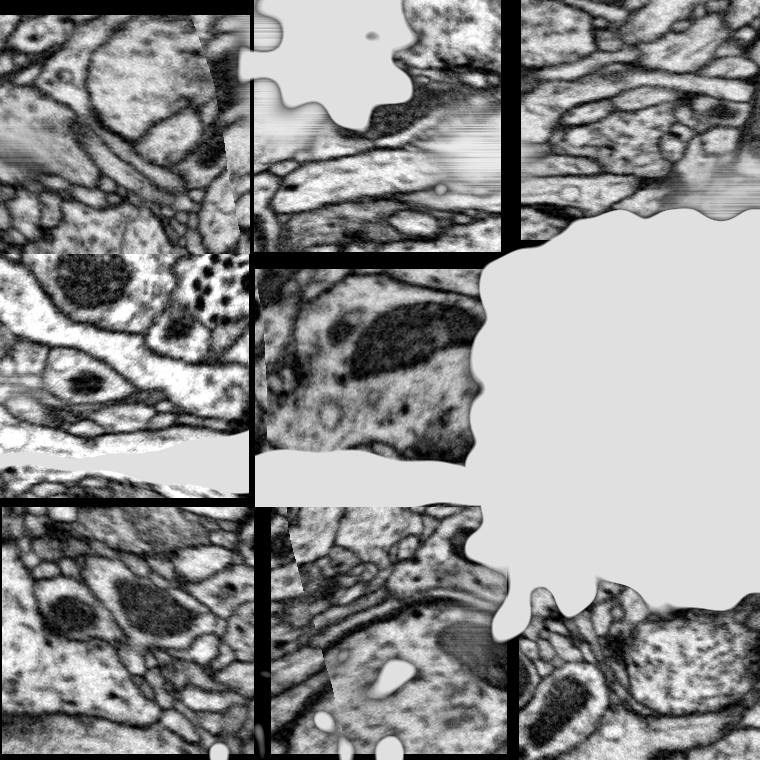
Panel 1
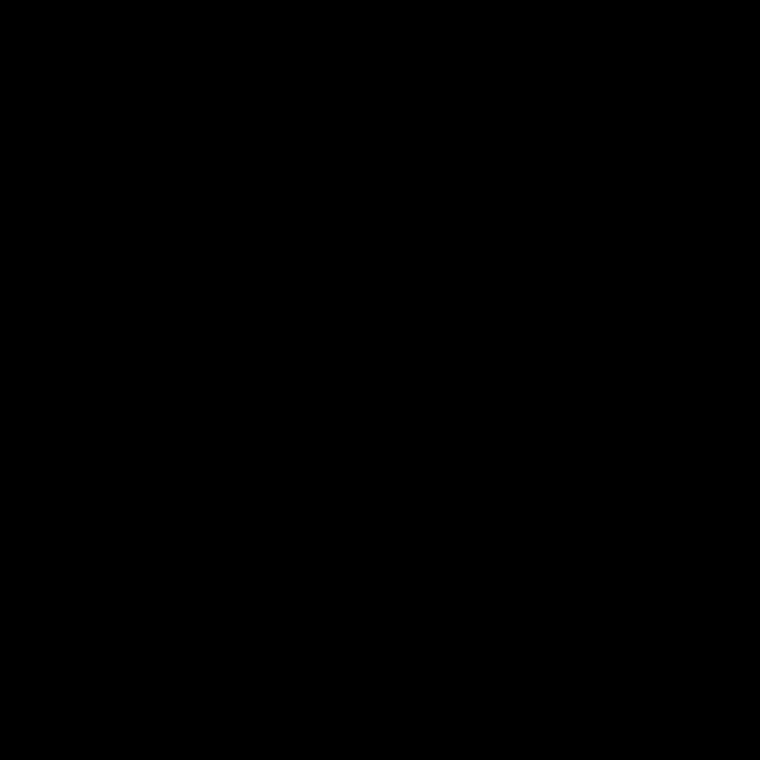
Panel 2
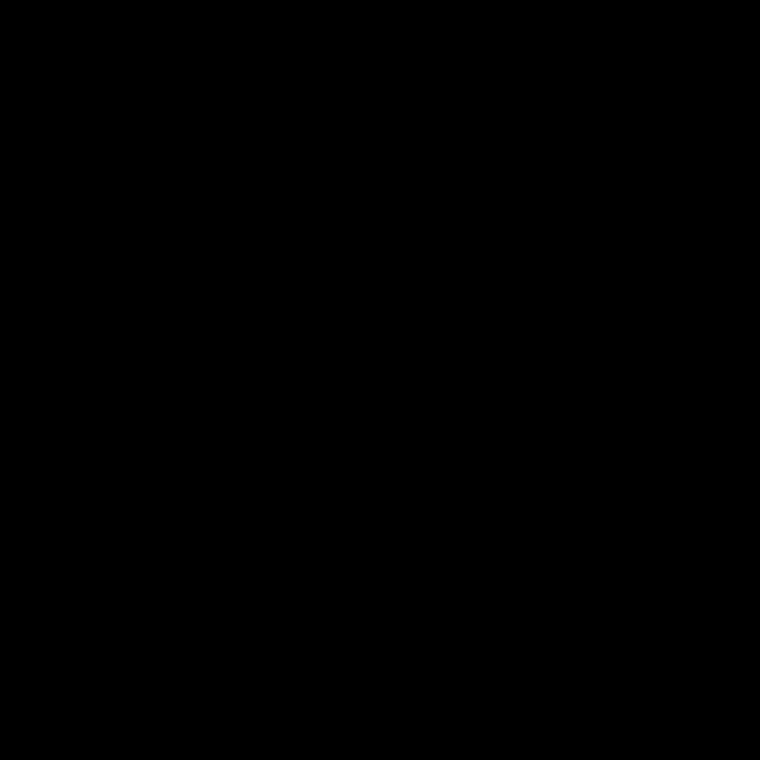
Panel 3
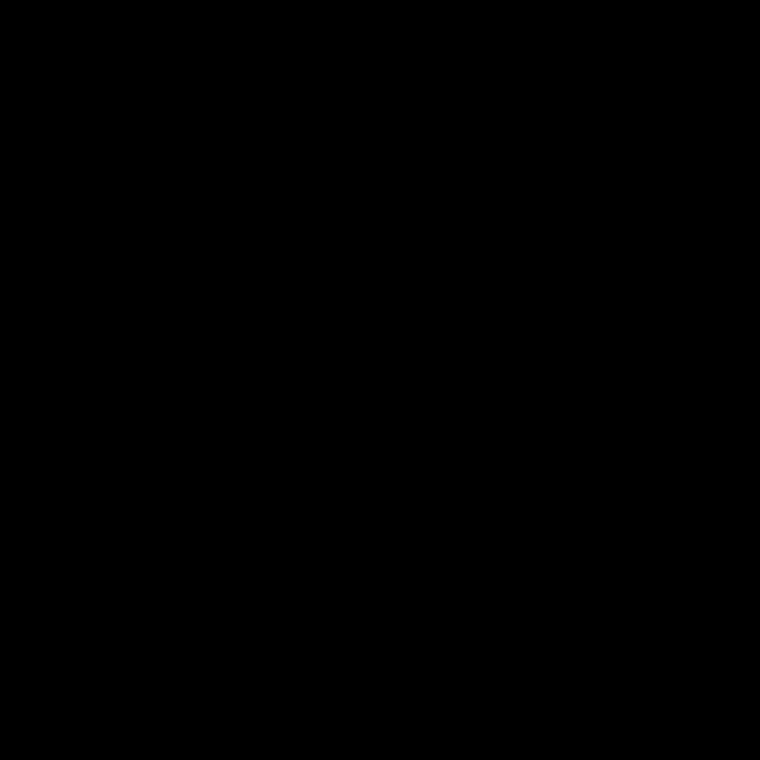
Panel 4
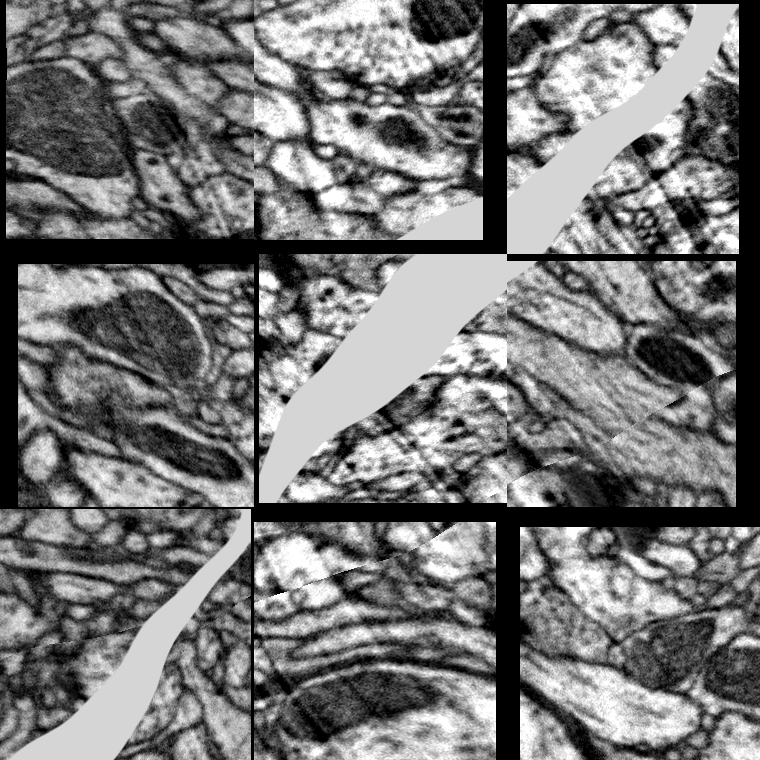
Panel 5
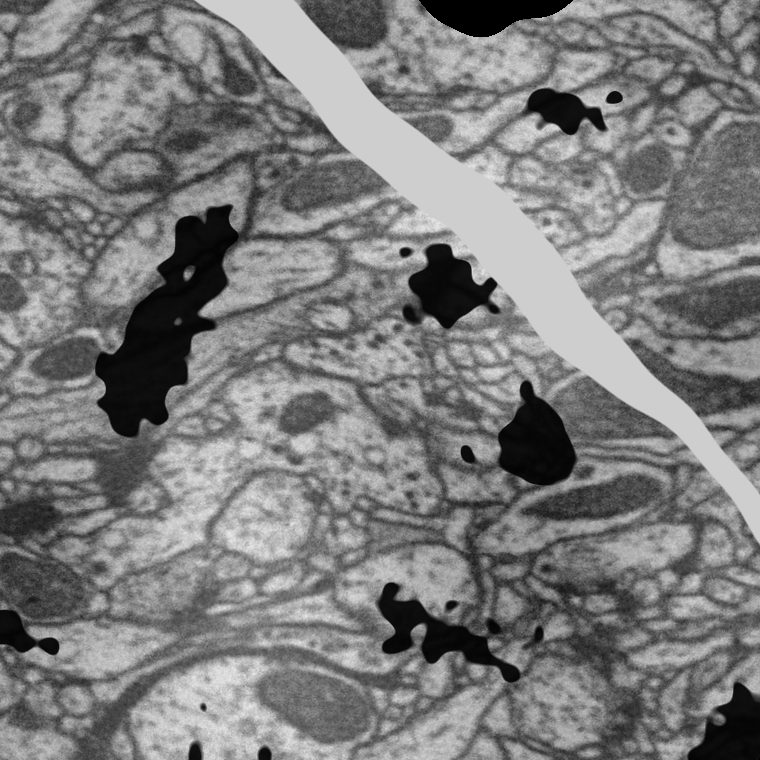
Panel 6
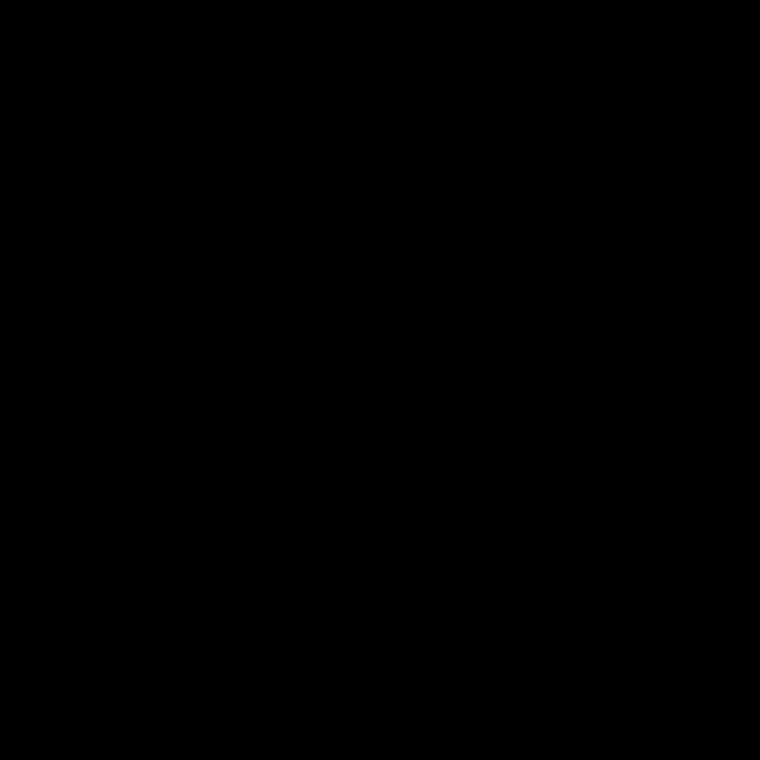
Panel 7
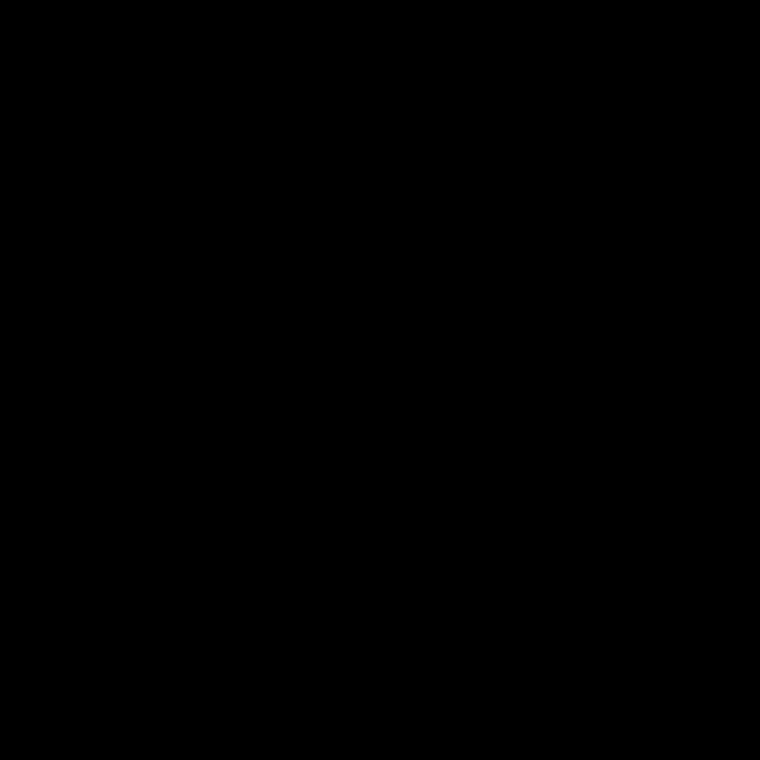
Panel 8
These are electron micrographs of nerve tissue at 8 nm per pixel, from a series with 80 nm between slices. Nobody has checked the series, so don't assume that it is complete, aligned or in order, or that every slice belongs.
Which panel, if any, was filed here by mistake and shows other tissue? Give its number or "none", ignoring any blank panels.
none

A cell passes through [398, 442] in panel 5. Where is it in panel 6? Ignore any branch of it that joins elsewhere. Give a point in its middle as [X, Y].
[329, 427]

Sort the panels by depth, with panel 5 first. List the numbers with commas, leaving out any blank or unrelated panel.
5, 6, 1

